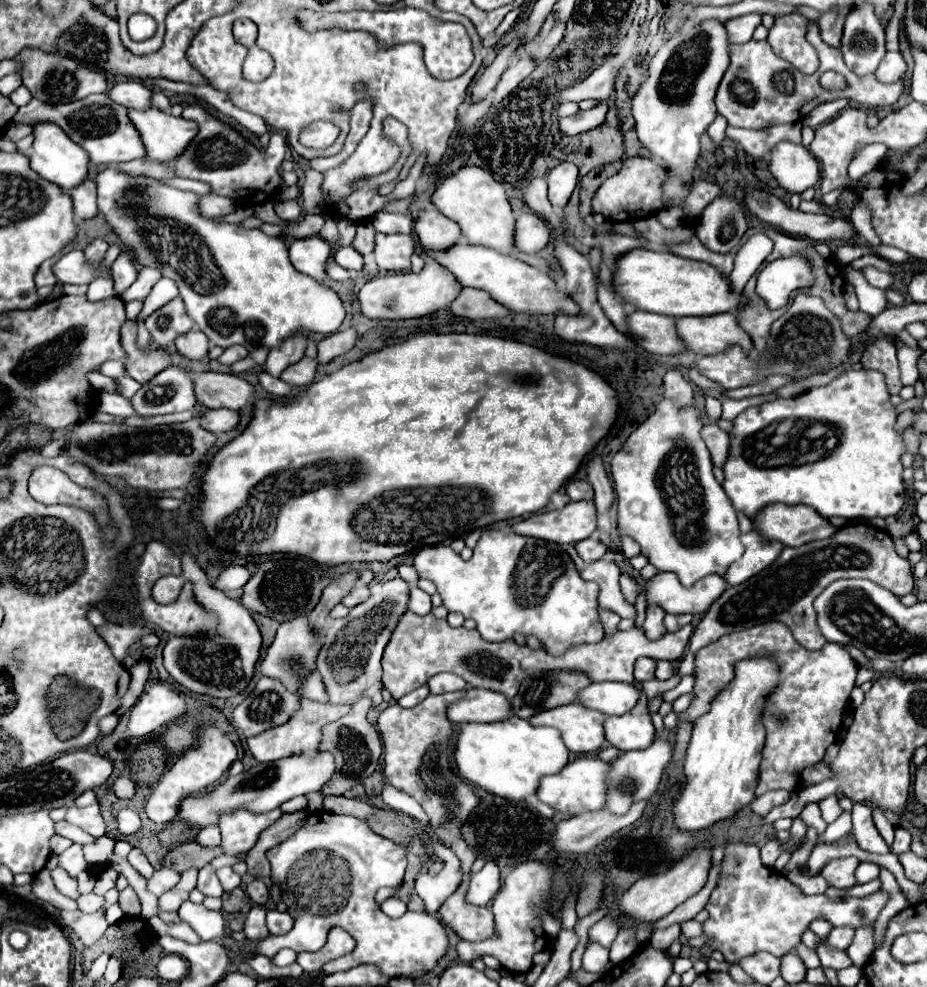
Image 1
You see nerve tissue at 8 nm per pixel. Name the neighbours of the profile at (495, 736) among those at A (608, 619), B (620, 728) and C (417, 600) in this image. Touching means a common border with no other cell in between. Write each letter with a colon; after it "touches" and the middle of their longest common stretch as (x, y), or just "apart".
A: apart
B: apart
C: apart

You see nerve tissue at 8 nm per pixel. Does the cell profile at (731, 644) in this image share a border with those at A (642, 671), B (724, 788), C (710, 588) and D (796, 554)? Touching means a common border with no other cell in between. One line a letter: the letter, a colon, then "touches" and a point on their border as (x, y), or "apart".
A: apart
B: touches (763, 709)
C: apart
D: touches (766, 622)

